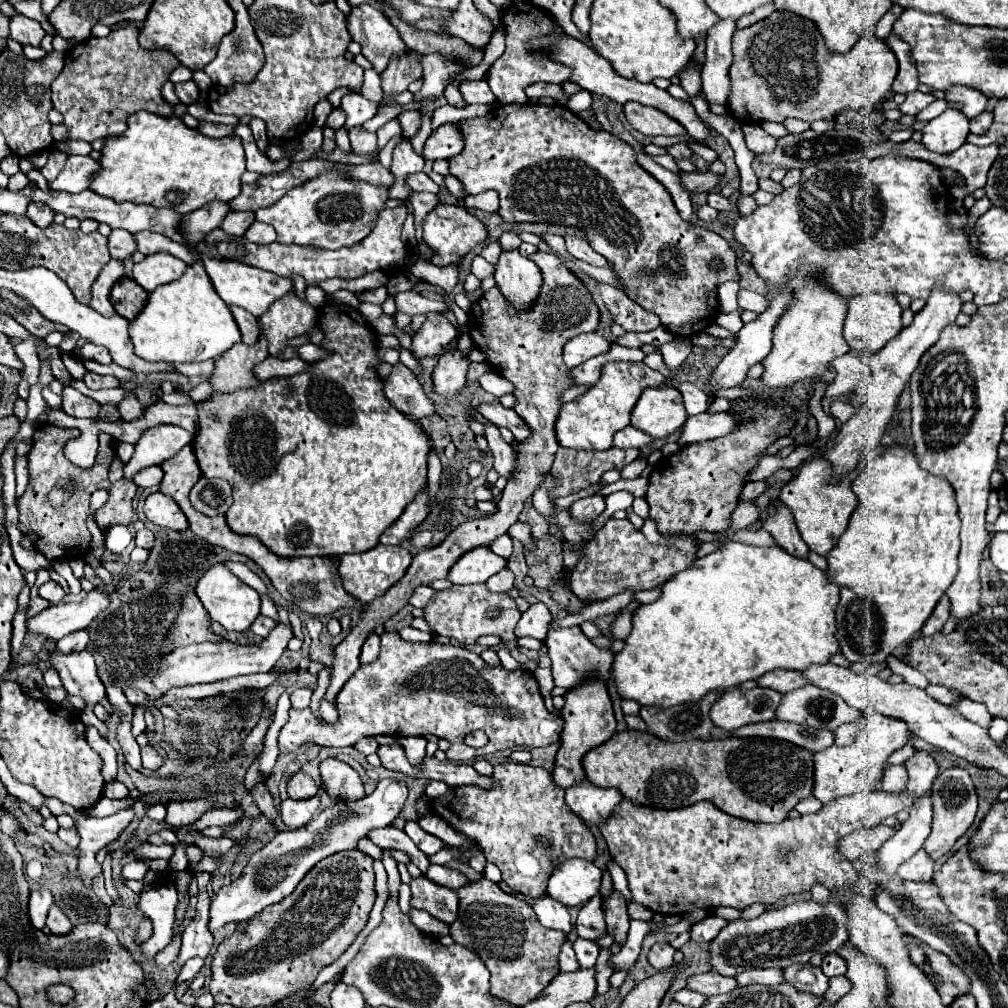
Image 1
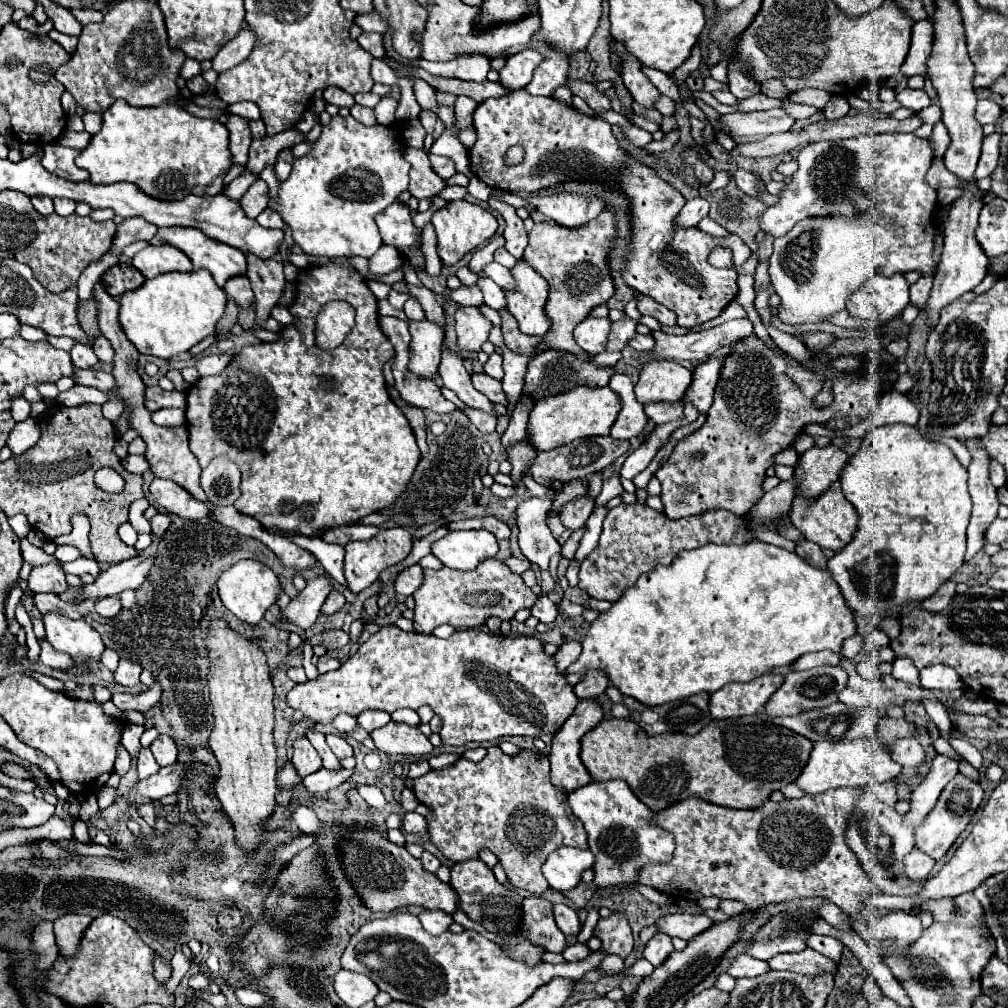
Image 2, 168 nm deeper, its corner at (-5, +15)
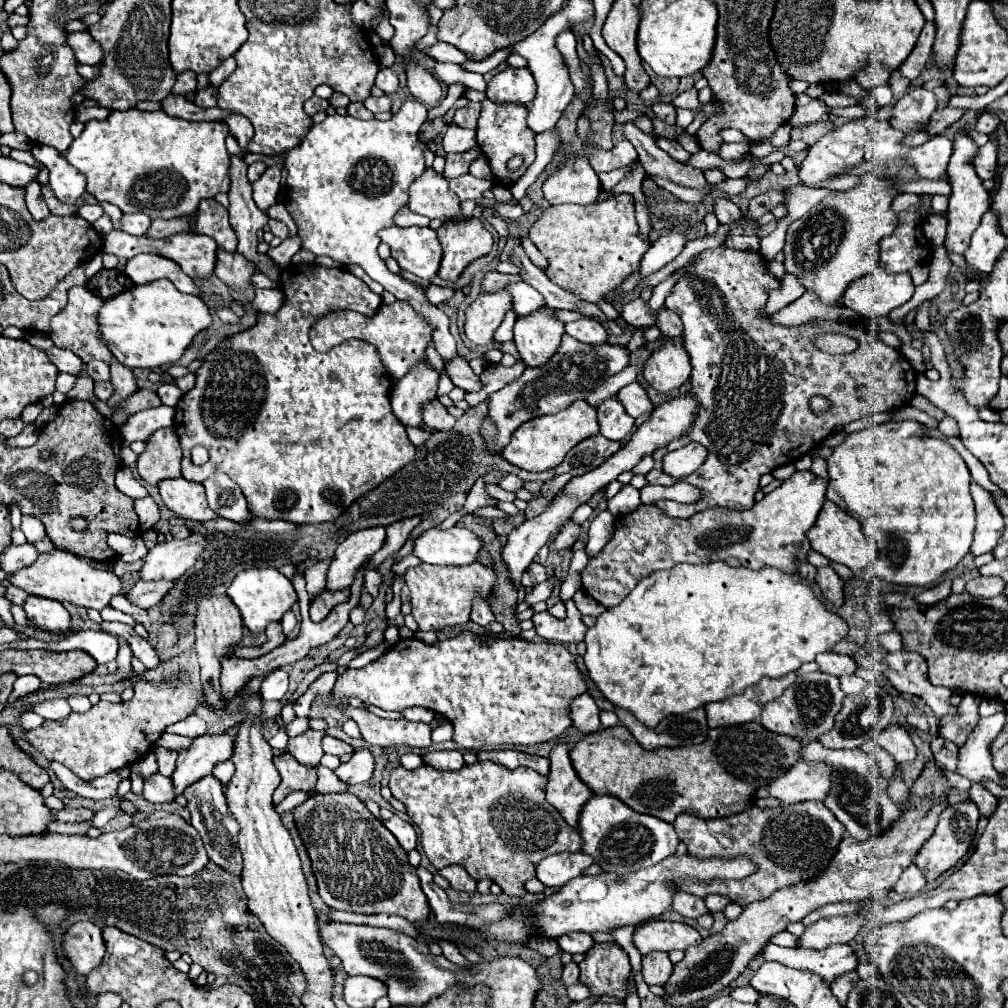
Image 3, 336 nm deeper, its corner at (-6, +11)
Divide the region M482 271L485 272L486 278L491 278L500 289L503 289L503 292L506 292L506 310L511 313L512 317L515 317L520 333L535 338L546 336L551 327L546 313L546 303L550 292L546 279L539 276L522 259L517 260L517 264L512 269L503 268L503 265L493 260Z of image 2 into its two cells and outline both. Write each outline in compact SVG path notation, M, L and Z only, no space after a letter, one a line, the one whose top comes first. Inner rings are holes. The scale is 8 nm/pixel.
M522 259L510 271L517 288L506 292L506 310L515 317L520 333L535 338L546 336L551 327L546 313L550 292L546 279Z
M495 260L485 266L482 271L485 272L486 278L495 281L497 286L503 289L503 292L514 292L515 288L517 288L510 269L503 268L503 265L499 265Z

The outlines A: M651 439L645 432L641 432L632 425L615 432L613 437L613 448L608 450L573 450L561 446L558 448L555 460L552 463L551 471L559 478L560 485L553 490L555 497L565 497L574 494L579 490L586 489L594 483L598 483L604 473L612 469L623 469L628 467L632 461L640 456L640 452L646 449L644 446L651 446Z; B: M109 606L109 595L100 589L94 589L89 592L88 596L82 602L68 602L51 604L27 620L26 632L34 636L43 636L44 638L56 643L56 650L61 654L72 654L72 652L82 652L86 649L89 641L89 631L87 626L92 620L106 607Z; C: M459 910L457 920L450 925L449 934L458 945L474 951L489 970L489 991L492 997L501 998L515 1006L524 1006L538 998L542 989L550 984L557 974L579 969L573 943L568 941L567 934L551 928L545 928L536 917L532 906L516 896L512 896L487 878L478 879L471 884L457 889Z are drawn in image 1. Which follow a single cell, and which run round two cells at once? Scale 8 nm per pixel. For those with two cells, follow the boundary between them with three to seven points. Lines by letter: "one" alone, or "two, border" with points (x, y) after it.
A: two, border (613, 447), (636, 447), (641, 450)
B: two, border (86, 629), (72, 631), (64, 635), (56, 643)
C: two, border (567, 940), (561, 946), (557, 955), (557, 962), (561, 970)

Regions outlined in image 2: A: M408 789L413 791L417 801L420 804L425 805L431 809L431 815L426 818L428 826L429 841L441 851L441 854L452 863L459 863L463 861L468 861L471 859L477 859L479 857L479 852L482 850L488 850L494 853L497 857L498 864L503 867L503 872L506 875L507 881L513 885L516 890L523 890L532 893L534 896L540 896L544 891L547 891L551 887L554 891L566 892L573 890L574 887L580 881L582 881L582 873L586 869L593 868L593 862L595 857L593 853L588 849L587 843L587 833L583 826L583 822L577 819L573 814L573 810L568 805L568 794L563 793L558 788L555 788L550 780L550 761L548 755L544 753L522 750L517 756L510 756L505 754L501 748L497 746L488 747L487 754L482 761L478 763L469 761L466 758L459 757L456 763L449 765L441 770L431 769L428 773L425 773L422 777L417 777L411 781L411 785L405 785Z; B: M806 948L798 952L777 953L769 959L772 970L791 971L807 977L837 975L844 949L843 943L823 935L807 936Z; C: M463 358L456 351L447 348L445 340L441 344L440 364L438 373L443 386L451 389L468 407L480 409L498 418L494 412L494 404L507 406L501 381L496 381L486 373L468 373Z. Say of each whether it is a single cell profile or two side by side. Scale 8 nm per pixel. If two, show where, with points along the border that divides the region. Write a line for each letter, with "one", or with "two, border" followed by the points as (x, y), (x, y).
A: two, border (587, 848), (563, 845), (556, 848), (542, 862), (540, 871), (549, 887)
B: two, border (806, 947), (814, 948), (838, 963)
C: two, border (470, 373), (471, 383), (493, 404)

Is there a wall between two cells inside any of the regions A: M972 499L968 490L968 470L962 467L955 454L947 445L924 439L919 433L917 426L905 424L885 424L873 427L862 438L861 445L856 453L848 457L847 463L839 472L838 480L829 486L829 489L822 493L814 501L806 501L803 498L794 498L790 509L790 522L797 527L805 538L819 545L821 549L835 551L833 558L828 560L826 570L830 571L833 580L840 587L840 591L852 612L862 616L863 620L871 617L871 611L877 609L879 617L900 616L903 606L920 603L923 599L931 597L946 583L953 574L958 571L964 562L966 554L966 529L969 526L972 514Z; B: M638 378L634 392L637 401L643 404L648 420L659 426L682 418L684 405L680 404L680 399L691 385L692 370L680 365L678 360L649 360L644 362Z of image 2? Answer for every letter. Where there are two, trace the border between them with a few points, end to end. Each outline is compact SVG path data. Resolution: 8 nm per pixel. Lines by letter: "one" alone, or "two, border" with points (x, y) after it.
A: two, border (838, 480), (843, 497), (857, 513), (857, 526), (850, 541), (835, 553)
B: two, border (679, 402), (651, 400), (643, 404)

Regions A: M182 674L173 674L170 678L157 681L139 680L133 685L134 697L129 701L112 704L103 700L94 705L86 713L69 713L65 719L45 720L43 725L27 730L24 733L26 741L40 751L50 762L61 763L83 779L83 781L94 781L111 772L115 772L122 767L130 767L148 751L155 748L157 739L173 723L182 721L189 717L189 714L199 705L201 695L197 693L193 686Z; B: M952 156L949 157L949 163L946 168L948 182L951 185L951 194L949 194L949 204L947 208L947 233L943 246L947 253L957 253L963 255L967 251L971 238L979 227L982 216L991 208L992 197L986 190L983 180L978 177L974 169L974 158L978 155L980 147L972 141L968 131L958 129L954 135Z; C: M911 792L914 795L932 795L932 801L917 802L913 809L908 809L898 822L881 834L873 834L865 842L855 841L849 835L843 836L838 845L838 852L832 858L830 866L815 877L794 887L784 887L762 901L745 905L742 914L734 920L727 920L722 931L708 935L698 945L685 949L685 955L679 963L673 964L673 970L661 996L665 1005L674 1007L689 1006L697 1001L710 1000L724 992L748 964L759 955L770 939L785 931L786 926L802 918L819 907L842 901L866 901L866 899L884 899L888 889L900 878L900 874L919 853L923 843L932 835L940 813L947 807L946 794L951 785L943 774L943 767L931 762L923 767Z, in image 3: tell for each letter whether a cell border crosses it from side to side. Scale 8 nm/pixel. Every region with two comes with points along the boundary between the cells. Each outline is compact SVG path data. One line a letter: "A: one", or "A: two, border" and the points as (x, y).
A: one
B: one
C: one

